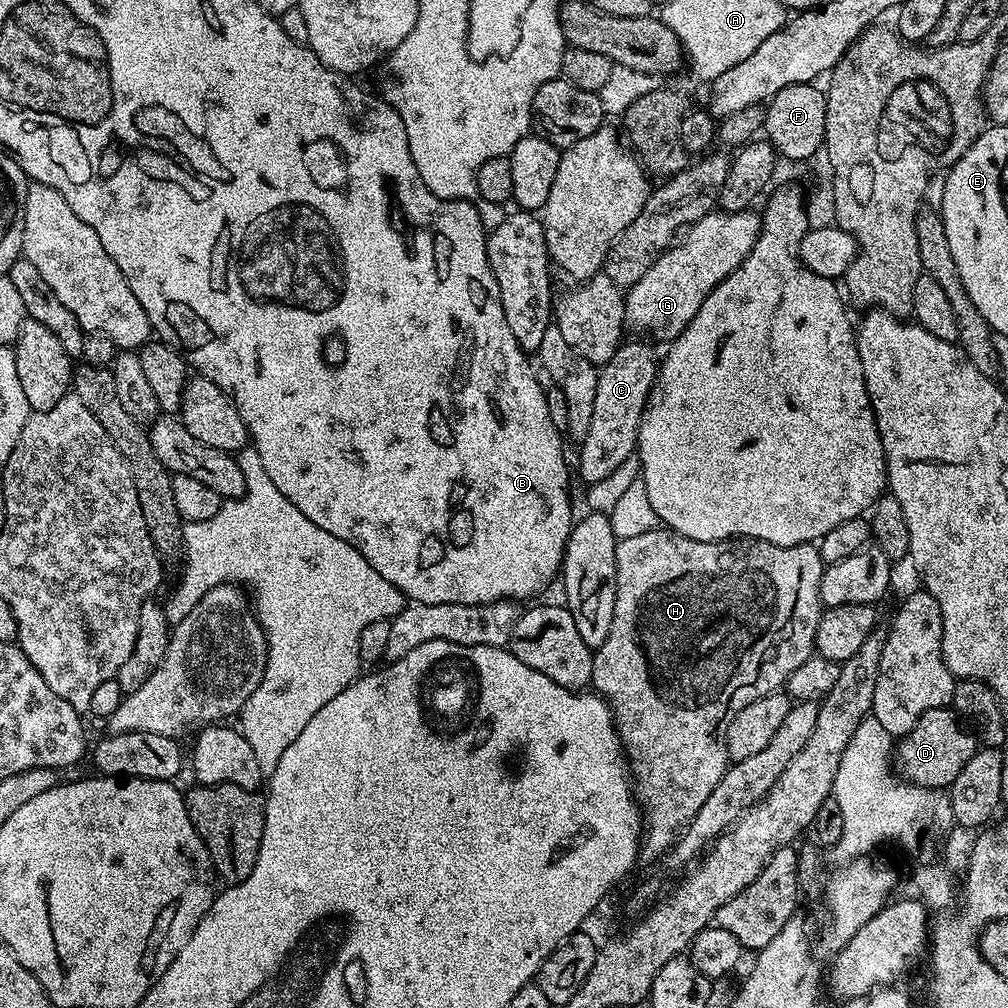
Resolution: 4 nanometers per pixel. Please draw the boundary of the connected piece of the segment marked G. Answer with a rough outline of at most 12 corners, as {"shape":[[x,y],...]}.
{"shape":[[755,211],[708,212],[627,289],[671,342],[752,252]]}

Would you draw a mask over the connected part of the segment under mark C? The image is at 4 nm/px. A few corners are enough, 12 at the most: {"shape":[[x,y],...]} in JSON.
{"shape":[[629,339],[598,371],[580,476],[633,459],[658,352]]}

